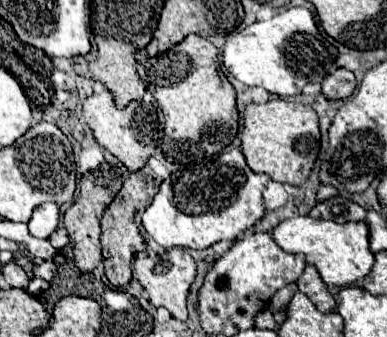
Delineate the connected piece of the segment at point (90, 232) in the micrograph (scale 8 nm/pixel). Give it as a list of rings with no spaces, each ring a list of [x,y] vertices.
[[[102,154],[102,158],[98,158],[98,166],[88,170],[82,176],[82,184],[78,186],[78,196],[64,214],[66,230],[68,230],[70,240],[74,244],[74,262],[82,272],[92,272],[102,260],[100,218],[102,218],[104,210],[108,208],[108,204],[114,200],[114,196],[118,194],[118,190],[122,186],[122,174],[120,174],[120,170],[116,166],[118,162],[114,158],[108,160],[106,156],[108,154]]]

